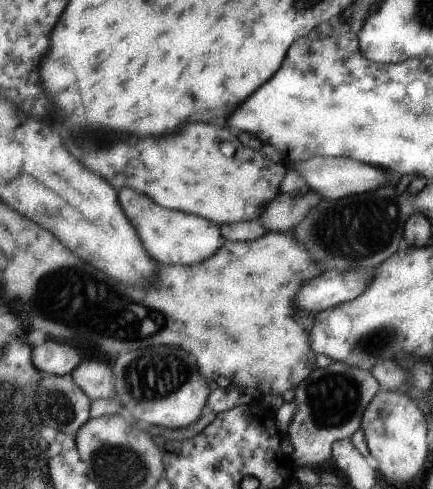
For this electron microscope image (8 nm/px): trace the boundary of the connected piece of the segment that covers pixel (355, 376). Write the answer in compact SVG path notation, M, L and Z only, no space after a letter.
M333 361L326 368L314 368L295 389L296 414L292 416L287 435L294 446L294 466L330 468L334 442L351 438L360 429L364 412L379 391L378 380L358 366Z

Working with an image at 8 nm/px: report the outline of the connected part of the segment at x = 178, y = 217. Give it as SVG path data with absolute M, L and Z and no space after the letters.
M132 188L120 192L122 204L133 225L140 233L142 244L154 261L164 265L193 265L201 263L216 254L226 242L221 227L206 217L199 217L184 211L177 211L158 206L146 194L140 194Z

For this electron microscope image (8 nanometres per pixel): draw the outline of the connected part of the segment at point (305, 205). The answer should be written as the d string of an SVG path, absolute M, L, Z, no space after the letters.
M316 192L304 194L304 196L290 196L280 193L273 203L262 212L260 224L266 232L287 233L297 226L310 213L310 208L323 199Z

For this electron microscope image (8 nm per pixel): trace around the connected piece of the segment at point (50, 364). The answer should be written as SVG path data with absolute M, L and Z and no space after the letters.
M54 338L34 350L34 360L38 369L52 375L73 373L84 362L76 346Z

